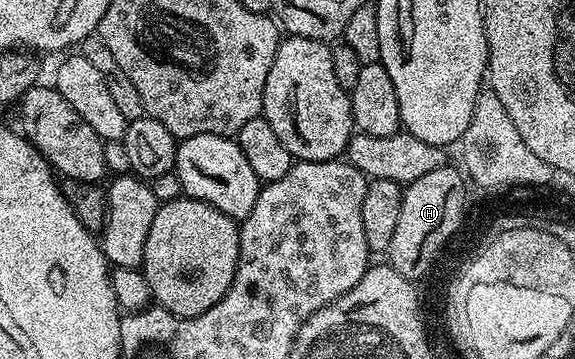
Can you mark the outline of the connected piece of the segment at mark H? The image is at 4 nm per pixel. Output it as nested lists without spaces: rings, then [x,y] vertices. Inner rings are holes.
[[[453,164],[441,166],[404,187],[399,221],[387,251],[388,265],[404,277],[406,274],[420,274],[425,270],[441,240],[457,225],[458,214],[461,214],[462,189],[467,178],[456,165],[454,166]]]

